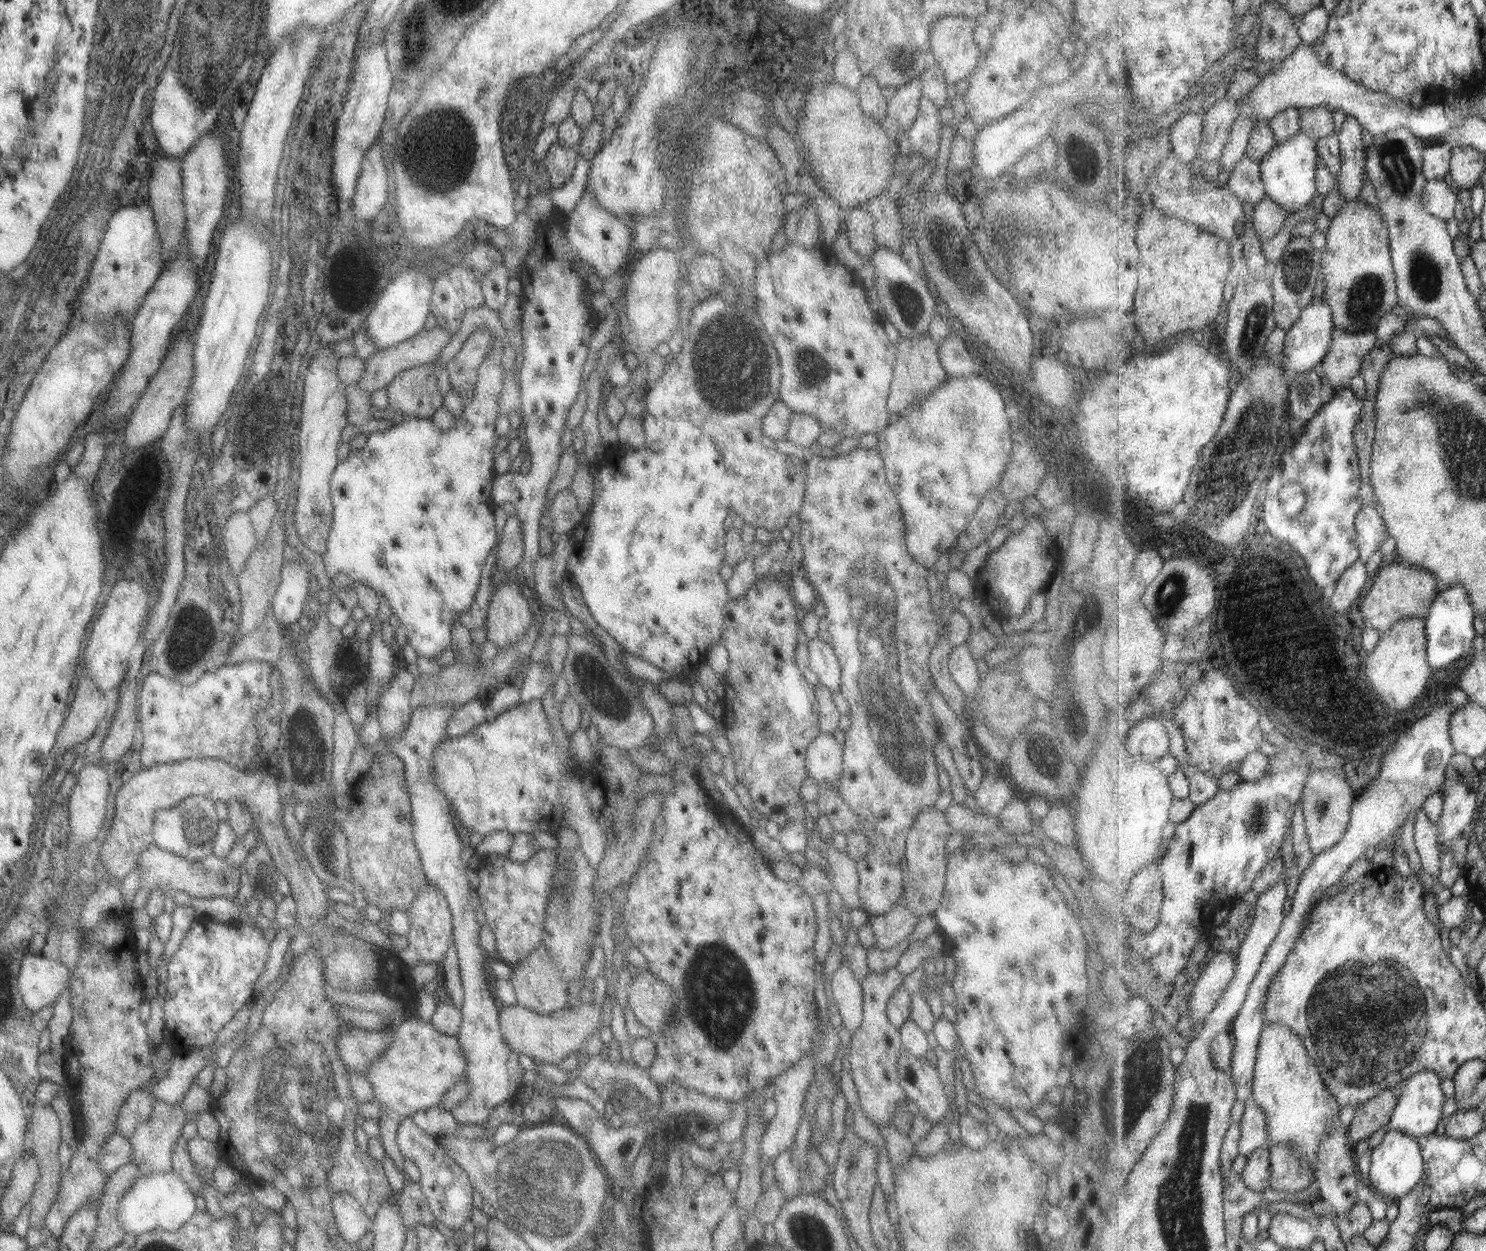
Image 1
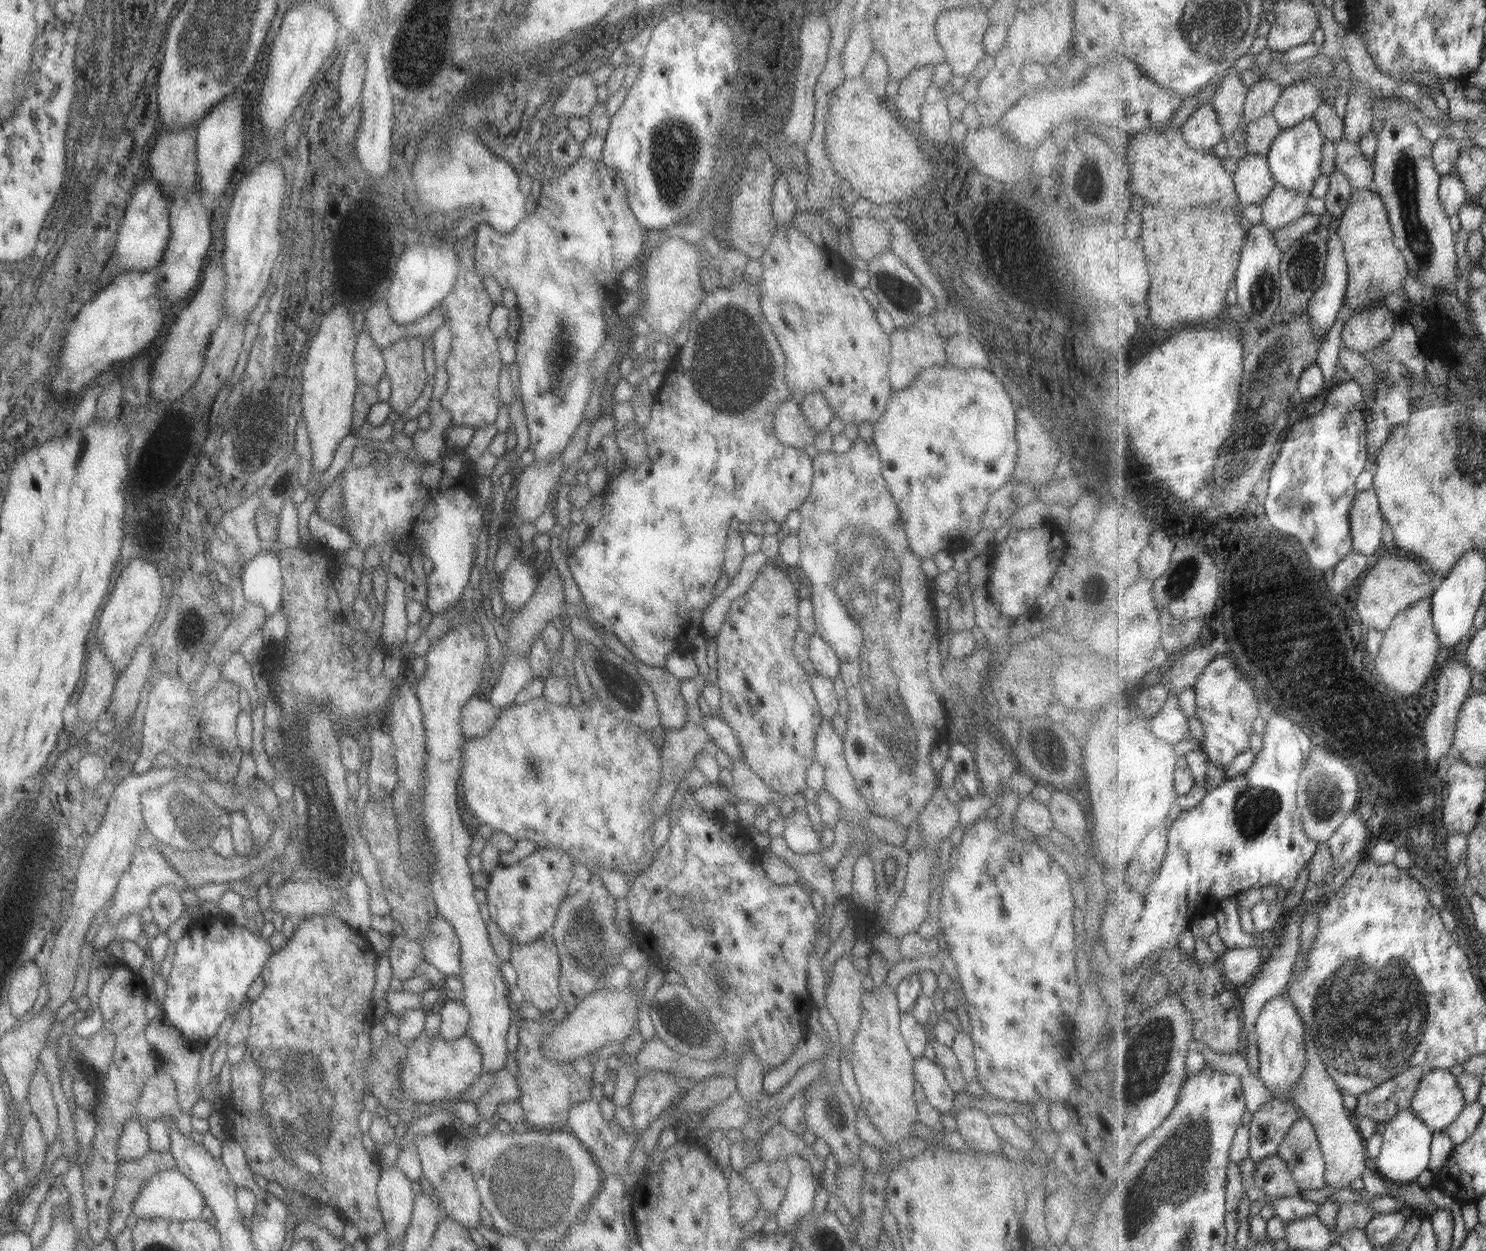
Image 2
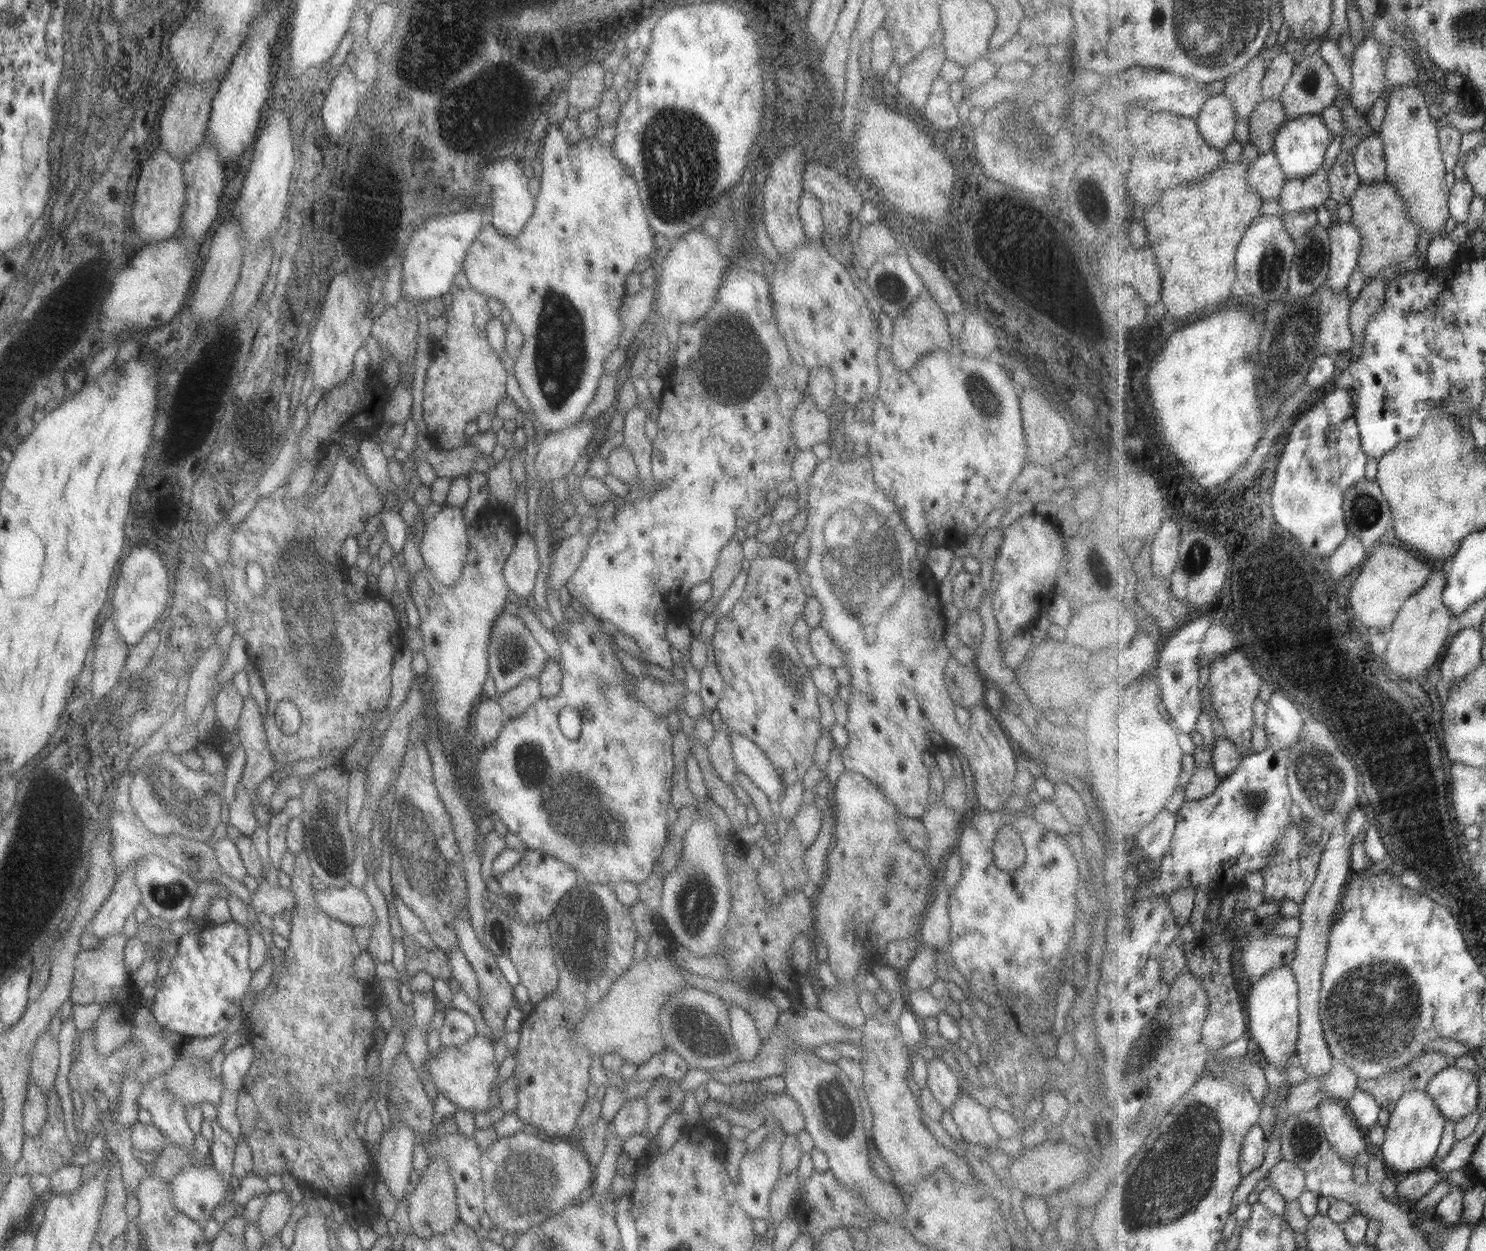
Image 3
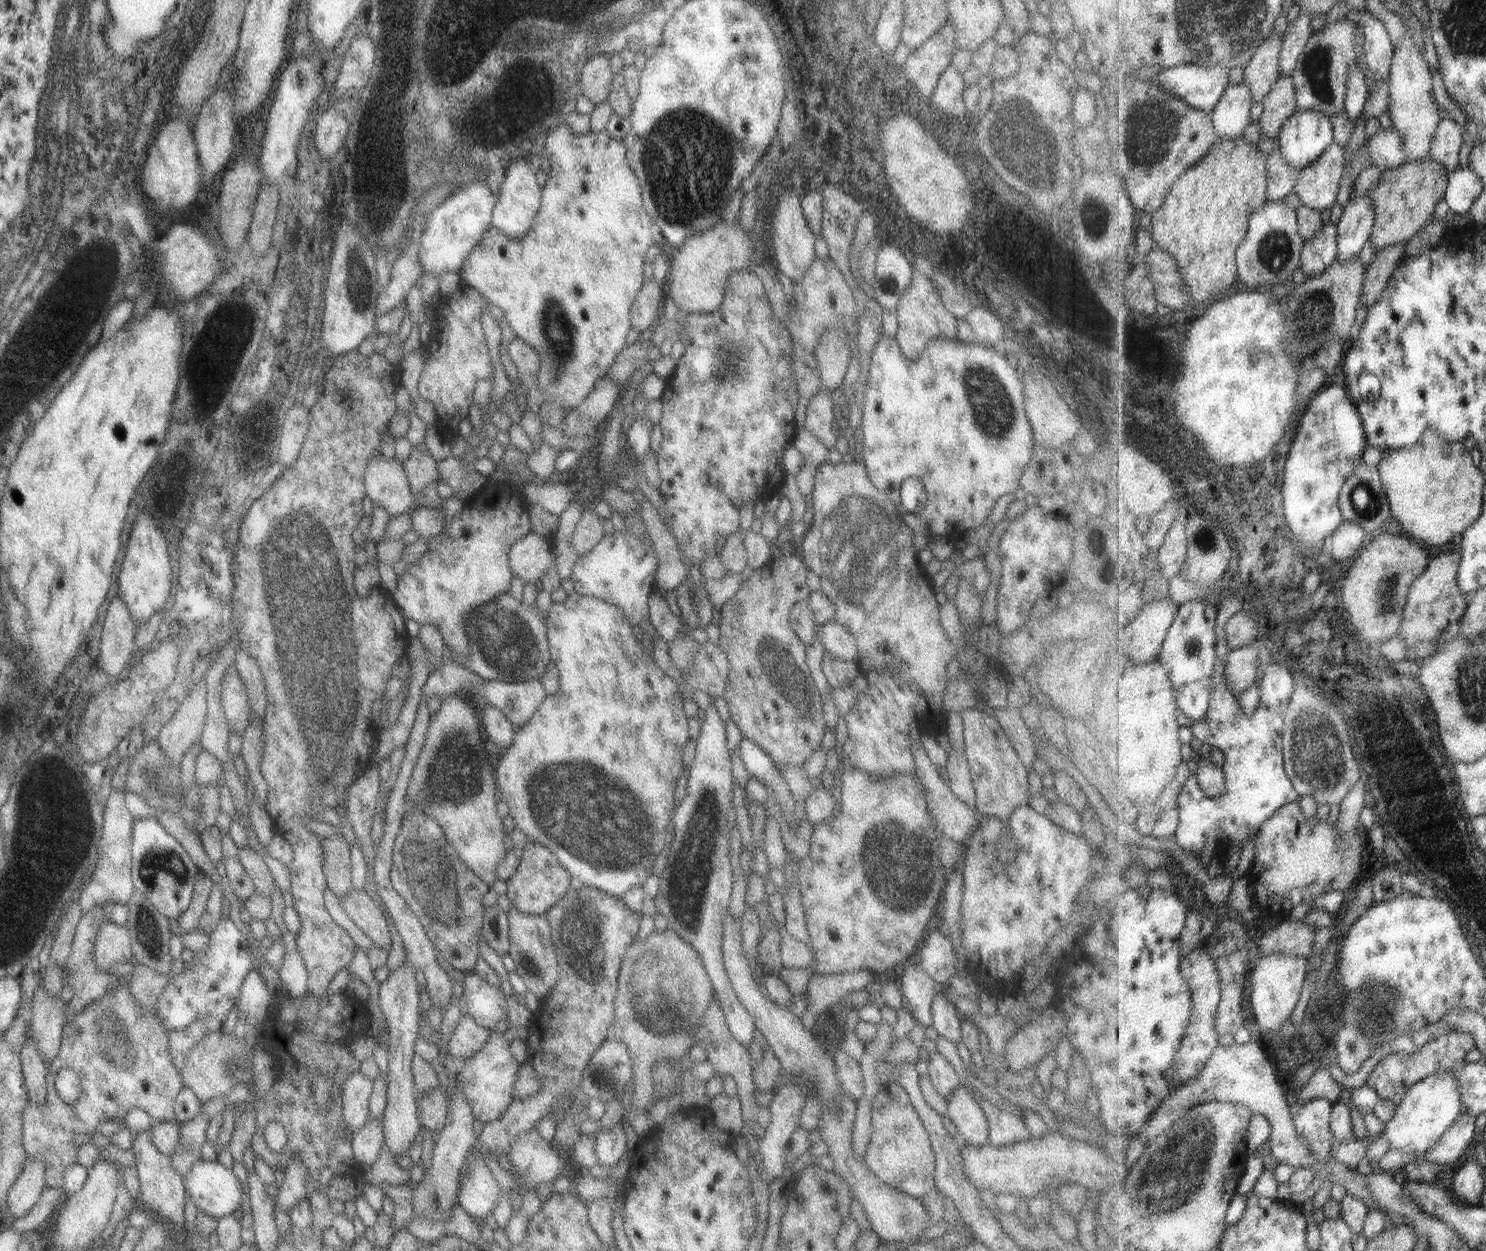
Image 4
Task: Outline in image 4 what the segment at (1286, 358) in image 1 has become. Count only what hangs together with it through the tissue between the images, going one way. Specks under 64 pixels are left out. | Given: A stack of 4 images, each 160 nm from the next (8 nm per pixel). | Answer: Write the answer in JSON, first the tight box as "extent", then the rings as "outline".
{"extent":[1338,191,1375,260],"outline":[[[1368,191],[1344,207],[1338,222],[1338,259],[1351,260],[1361,254],[1375,224],[1375,209]]]}

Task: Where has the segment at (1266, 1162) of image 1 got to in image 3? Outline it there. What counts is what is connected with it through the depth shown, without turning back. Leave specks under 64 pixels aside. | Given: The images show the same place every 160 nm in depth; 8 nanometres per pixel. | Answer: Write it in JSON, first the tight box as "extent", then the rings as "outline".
{"extent":[1267,1158,1307,1201],"outline":[[[1281,1158],[1267,1173],[1269,1184],[1287,1201],[1296,1200],[1306,1190],[1307,1173],[1293,1161]]]}

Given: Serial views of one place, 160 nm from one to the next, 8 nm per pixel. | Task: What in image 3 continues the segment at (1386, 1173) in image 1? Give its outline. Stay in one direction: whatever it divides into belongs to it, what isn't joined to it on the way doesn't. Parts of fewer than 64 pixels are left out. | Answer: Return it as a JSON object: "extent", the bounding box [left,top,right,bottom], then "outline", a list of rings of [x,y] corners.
{"extent":[1381,1090,1445,1173],"outline":[[[1426,1090],[1406,1092],[1390,1112],[1386,1139],[1381,1146],[1384,1162],[1395,1170],[1408,1173],[1430,1167],[1441,1144],[1445,1120],[1433,1097]]]}

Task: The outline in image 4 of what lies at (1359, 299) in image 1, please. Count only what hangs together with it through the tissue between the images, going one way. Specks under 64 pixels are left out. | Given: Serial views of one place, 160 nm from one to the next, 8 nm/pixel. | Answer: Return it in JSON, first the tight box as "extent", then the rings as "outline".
{"extent":[1368,160,1450,252],"outline":[[[1417,160],[1383,170],[1378,183],[1368,191],[1375,209],[1375,224],[1370,236],[1374,252],[1410,241],[1433,218],[1439,201],[1446,196],[1450,171],[1436,160]]]}

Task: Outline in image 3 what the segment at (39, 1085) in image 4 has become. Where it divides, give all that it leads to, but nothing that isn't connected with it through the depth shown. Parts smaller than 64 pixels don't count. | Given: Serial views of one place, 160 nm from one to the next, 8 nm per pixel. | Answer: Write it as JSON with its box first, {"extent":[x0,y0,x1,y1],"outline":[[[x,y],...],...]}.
{"extent":[22,1080,46,1138],"outline":[[[28,1080],[22,1107],[22,1131],[24,1136],[33,1138],[40,1133],[46,1119],[46,1095],[36,1089],[34,1082]]]}

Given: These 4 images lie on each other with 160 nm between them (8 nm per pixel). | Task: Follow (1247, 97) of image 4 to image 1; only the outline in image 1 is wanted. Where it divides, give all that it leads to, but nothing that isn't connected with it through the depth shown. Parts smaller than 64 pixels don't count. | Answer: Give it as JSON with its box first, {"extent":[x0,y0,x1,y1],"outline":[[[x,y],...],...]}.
{"extent":[1170,109,1203,162],"outline":[[[1193,109],[1180,118],[1170,128],[1170,139],[1172,152],[1180,160],[1189,162],[1197,156],[1197,148],[1201,146],[1203,140],[1202,114]]]}

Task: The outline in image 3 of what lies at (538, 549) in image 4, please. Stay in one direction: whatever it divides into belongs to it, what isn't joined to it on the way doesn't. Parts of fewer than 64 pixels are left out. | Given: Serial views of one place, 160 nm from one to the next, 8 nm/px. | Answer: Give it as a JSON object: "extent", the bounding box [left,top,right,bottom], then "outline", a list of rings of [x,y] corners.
{"extent":[502,534,538,601],"outline":[[[519,534],[502,568],[504,585],[509,594],[513,593],[519,600],[529,601],[538,567],[532,536]]]}

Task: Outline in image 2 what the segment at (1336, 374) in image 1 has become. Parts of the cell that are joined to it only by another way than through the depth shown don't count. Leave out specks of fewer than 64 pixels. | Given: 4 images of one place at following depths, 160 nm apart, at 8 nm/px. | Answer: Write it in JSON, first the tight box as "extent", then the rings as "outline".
{"extent":[1340,303,1398,354],"outline":[[[1377,303],[1375,307],[1363,308],[1361,313],[1354,313],[1354,315],[1344,323],[1344,329],[1340,336],[1341,347],[1346,346],[1351,350],[1363,354],[1375,350],[1380,344],[1388,341],[1393,336],[1397,326],[1397,317],[1398,315],[1389,310],[1383,303]]]}

